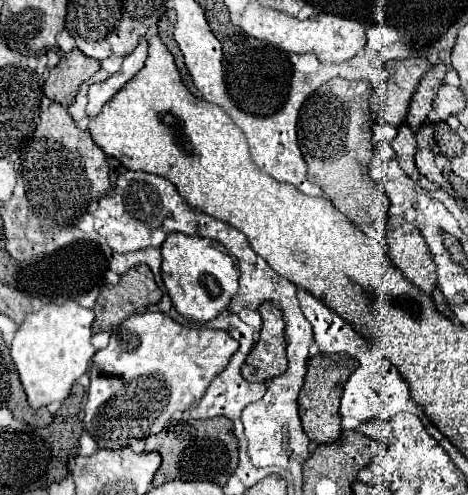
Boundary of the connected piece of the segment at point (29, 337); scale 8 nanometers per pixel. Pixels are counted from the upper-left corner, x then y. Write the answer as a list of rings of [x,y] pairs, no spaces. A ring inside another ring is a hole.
[[[67,299],[63,305],[47,303],[37,313],[25,317],[11,343],[11,359],[33,409],[67,399],[73,383],[89,369],[95,355],[95,347],[91,345],[91,323],[93,311],[83,309],[73,299]]]

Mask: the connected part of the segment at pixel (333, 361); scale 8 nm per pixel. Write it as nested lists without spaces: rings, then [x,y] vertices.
[[[315,355],[309,359],[305,385],[299,393],[299,415],[303,423],[305,435],[315,443],[333,443],[341,437],[341,417],[339,417],[339,401],[343,393],[343,385],[351,375],[351,363],[343,355]]]

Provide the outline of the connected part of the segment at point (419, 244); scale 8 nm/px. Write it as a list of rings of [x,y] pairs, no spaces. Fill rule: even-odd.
[[[389,219],[385,233],[391,261],[411,283],[415,283],[423,293],[431,295],[437,285],[437,273],[419,229],[403,219]]]

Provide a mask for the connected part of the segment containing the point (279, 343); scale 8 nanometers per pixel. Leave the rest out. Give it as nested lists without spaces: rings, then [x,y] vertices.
[[[265,301],[259,307],[259,315],[263,319],[259,341],[241,371],[243,379],[249,383],[265,383],[287,369],[285,321],[281,309],[271,301]]]

